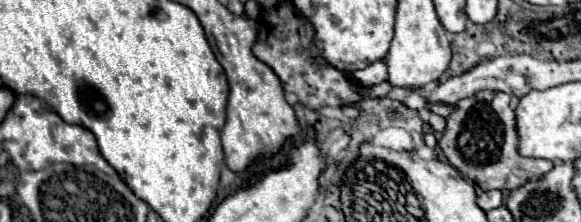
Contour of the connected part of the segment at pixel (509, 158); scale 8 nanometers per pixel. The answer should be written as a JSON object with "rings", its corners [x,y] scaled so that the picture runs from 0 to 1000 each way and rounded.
{"rings":[[[824,410],[821,446],[793,446],[787,500],[769,527],[769,581],[756,626],[756,671],[800,797],[807,797],[831,860],[862,851],[886,860],[910,815],[928,815],[955,743],[938,716],[910,716],[893,698],[893,608],[886,545],[886,482],[893,446],[862,410]]]}

